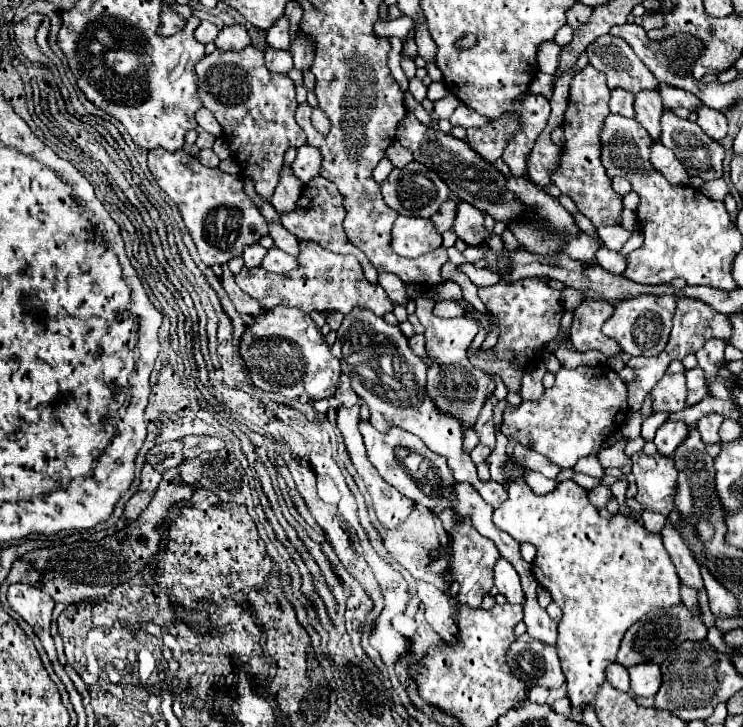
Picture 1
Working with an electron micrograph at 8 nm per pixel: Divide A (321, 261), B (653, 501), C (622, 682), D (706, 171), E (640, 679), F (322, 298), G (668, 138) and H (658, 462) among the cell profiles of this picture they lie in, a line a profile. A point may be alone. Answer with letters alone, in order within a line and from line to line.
A F
B H
C
D G
E

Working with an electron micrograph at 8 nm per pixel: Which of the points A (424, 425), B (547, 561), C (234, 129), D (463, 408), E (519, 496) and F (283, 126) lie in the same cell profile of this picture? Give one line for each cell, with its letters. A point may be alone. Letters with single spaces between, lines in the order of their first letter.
A
B E
C F
D

